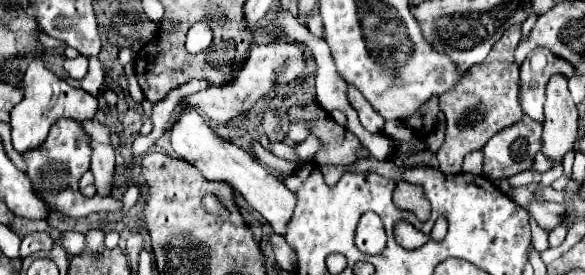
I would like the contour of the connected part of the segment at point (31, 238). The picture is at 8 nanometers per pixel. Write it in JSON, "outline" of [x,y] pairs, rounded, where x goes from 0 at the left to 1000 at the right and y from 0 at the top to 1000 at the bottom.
{"outline":[[[51,847],[38,869],[38,891],[34,891],[34,935],[48,935],[55,927],[58,913],[68,913],[68,905],[85,905],[89,898],[89,862],[82,847]]]}

